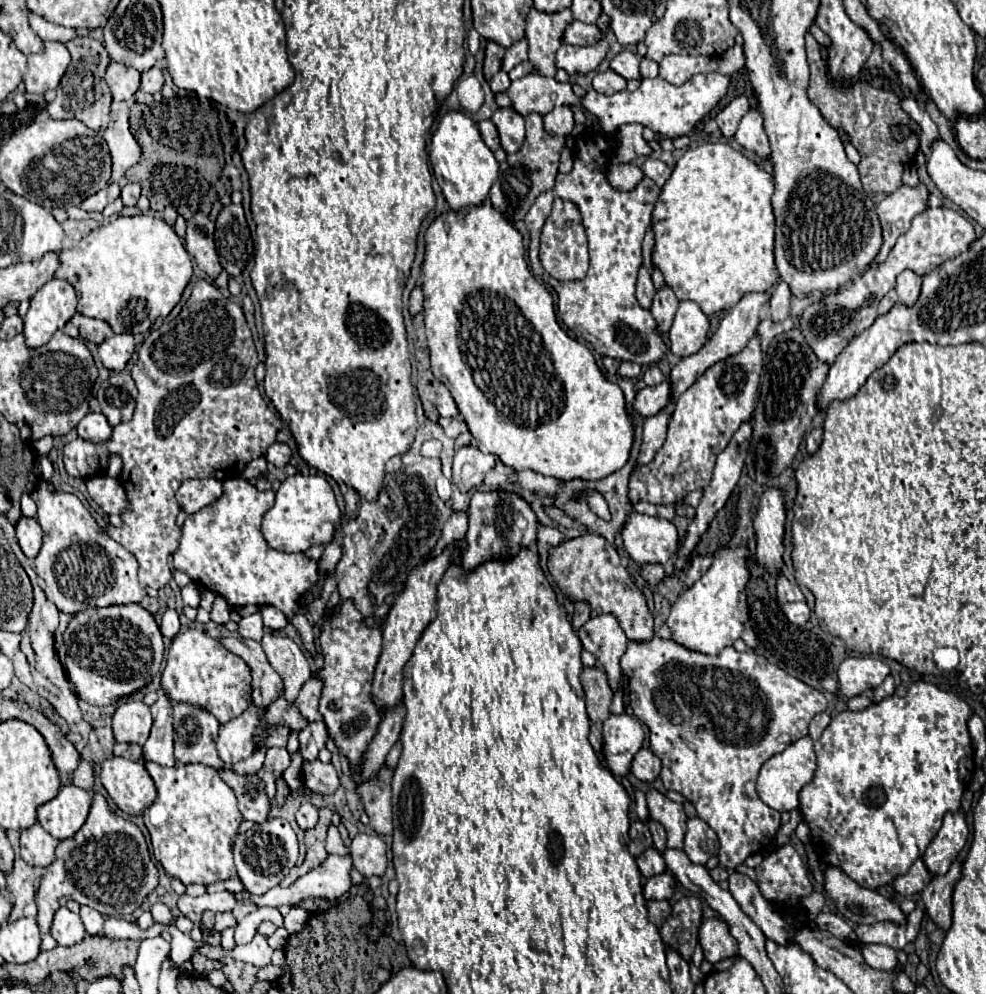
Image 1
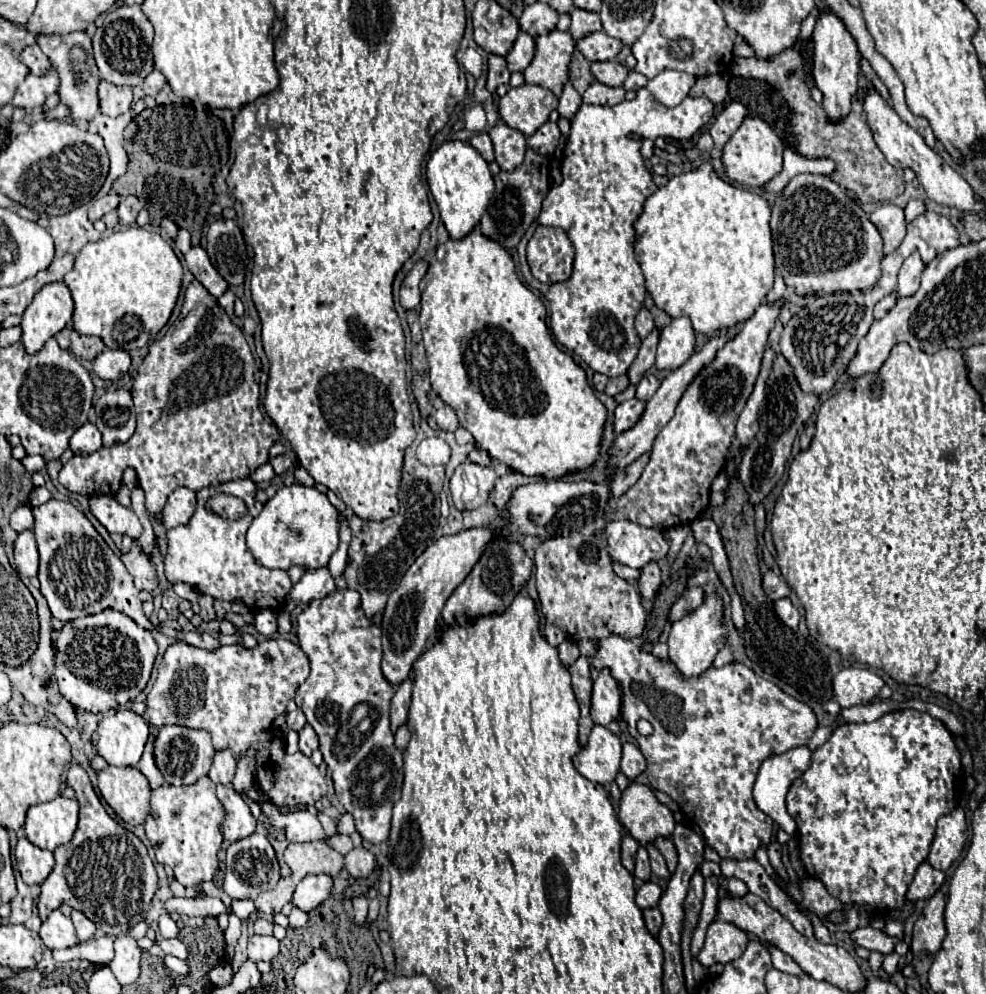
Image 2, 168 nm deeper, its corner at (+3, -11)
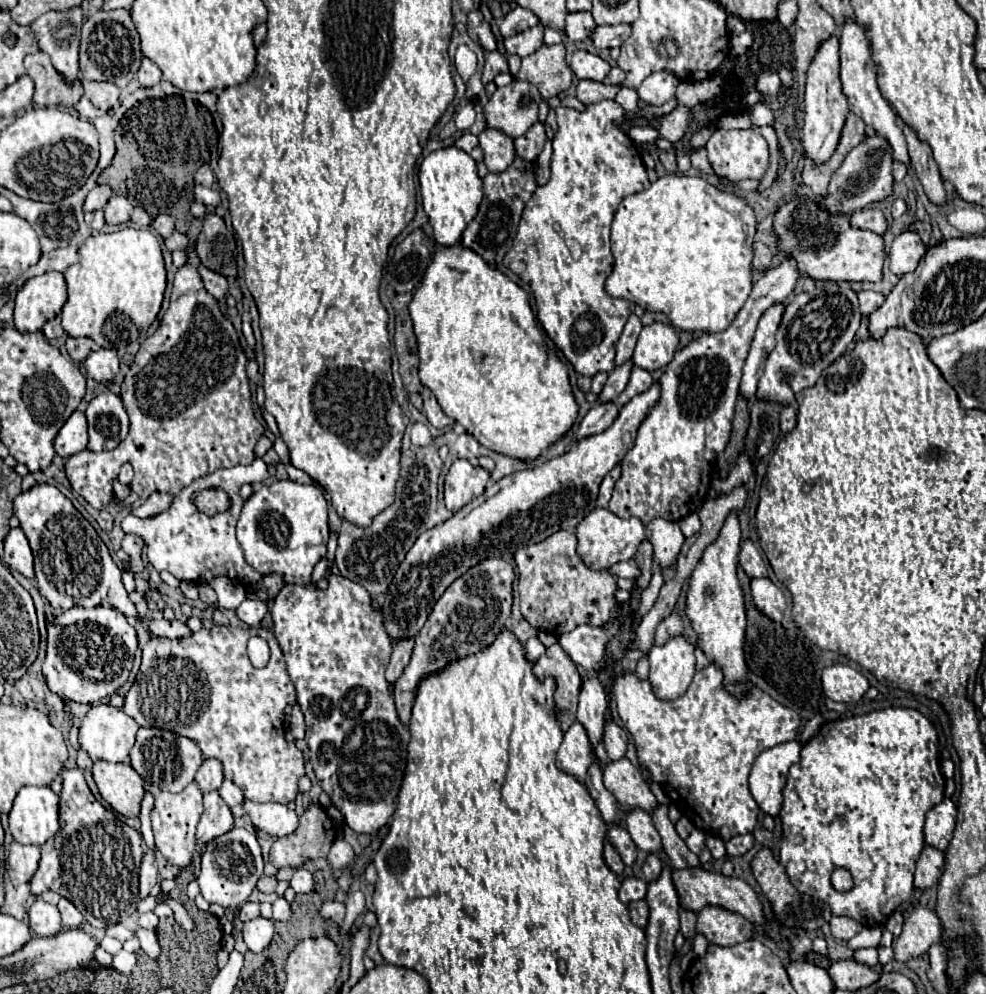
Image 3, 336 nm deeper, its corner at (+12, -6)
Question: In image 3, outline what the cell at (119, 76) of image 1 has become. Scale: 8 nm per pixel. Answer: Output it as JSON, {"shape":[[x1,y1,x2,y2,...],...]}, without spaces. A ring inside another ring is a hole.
{"shape":[[81,81,85,97,101,111,109,111,119,101,119,87,111,81]]}

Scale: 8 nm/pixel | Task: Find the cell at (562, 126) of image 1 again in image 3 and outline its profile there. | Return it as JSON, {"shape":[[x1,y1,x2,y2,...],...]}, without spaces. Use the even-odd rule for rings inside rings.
{"shape":[[537,121,531,125,531,129,517,137,515,139,515,151,521,159,527,159,527,161,535,161,539,157,539,153,543,151,543,145,545,145,547,137,545,137,545,127]]}

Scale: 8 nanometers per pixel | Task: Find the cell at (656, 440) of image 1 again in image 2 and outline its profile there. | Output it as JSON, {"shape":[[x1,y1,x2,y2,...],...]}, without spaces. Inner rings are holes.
{"shape":[[648,454,640,456,640,458,634,460,624,472,616,474,614,480,612,480,612,484,610,484,610,494,612,494,612,498,618,500,630,486,634,486,636,480,640,478,640,474,642,474,642,470,644,470,646,464,648,464]]}

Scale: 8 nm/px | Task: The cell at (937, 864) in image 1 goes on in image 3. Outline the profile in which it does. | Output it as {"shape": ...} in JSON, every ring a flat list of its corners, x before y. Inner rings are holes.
{"shape":[[943,799,925,817,925,843,939,851,947,851,955,831,955,823,957,807,951,799]]}

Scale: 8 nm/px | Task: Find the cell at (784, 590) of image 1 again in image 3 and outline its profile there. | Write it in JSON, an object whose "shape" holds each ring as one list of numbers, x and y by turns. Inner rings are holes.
{"shape":[[743,541,743,543,741,543,739,563,741,563,743,571,745,571,751,579,755,579,755,577,767,577,765,563,763,563,759,551,755,549,755,545,753,545,751,541]]}

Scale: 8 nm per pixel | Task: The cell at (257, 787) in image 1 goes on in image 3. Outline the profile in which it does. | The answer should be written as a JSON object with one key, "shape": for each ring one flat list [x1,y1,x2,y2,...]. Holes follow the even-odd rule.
{"shape":[[211,791,203,797,205,801,205,813,201,815,199,827,197,827,197,841,209,843,219,835,225,835,233,829,235,817,229,809,229,805,221,799,219,791]]}

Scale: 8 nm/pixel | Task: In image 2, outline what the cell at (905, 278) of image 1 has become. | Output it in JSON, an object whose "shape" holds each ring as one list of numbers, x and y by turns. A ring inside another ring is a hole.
{"shape":[[916,250,904,260,904,264,898,272,898,294,900,296,912,296,918,290,922,270,924,270,924,262]]}

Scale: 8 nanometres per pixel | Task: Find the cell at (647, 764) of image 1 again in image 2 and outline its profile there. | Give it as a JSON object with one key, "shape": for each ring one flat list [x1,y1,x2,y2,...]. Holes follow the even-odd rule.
{"shape":[[624,742,622,744,622,762,620,770,628,776,628,780,636,780,636,776,646,768,646,760,636,744]]}

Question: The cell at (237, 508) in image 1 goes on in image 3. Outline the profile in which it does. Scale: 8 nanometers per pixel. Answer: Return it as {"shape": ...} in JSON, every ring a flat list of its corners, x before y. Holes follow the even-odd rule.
{"shape":[[255,459,251,465,239,465,239,467,229,467,229,469,219,469,207,477,195,479,191,485,187,485,173,501,173,505,149,519,139,519,133,515,127,515,121,523,125,533,133,533,145,539,147,545,147,559,157,571,169,571,173,577,179,581,189,581,195,585,205,585,211,579,223,575,229,577,235,583,241,583,245,589,251,589,257,581,263,579,263,575,251,565,247,565,243,557,243,549,239,541,235,539,235,525,239,519,239,513,243,509,245,499,239,495,239,489,243,483,249,481,263,481,267,479,267,465,263,459],[207,487,219,487,225,489,233,501,231,509,227,513,219,513,213,517,207,517,193,505,193,493,199,489]]}

